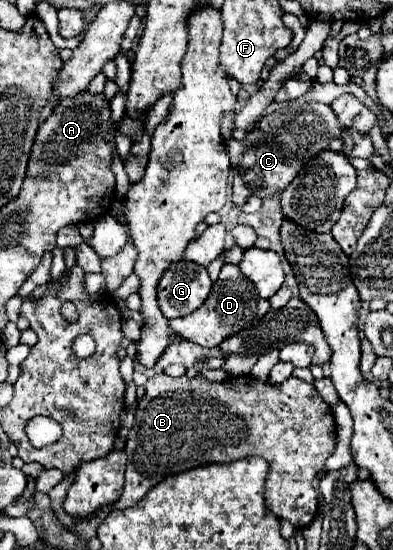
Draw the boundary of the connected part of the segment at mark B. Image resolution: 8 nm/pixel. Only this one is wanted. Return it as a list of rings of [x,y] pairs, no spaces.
[[[157,374],[145,384],[145,396],[137,402],[135,422],[129,430],[125,452],[127,452],[127,472],[123,496],[115,502],[115,508],[129,508],[137,504],[155,484],[171,474],[179,474],[189,468],[197,468],[213,462],[231,462],[243,456],[263,456],[269,462],[267,476],[267,508],[277,518],[287,518],[295,528],[305,528],[313,522],[317,514],[317,492],[313,488],[313,478],[325,470],[325,460],[335,450],[335,416],[333,410],[323,402],[319,392],[291,376],[281,386],[269,382],[259,382],[253,376],[227,378],[225,382],[207,382],[203,376],[195,378],[169,378]]]

